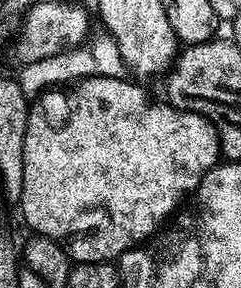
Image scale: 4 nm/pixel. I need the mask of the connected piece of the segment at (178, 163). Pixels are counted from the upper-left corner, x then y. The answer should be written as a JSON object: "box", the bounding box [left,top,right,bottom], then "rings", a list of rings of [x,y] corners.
{"box":[17,77,221,263],"rings":[[[126,77],[89,78],[78,87],[80,90],[76,94],[66,94],[68,91],[63,88],[44,90],[30,103],[27,112],[23,187],[21,188],[21,196],[17,199],[17,206],[23,209],[23,218],[27,221],[27,226],[31,232],[40,238],[53,240],[67,253],[67,257],[76,263],[111,262],[118,259],[119,255],[126,250],[146,243],[180,209],[184,199],[198,188],[199,181],[203,179],[205,172],[212,170],[221,158],[219,139],[215,133],[214,125],[202,114],[195,114],[192,110],[176,110],[174,106],[164,104],[162,101],[160,101],[161,103],[154,102],[147,95],[145,87],[127,81]]]}

